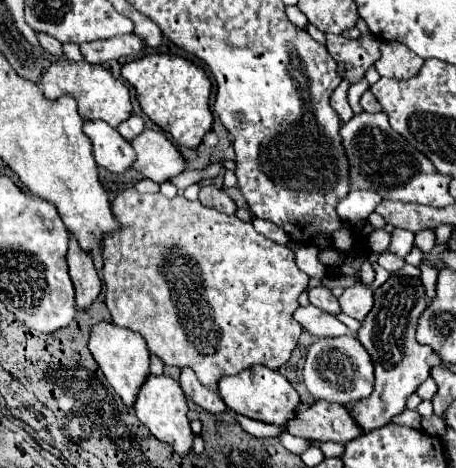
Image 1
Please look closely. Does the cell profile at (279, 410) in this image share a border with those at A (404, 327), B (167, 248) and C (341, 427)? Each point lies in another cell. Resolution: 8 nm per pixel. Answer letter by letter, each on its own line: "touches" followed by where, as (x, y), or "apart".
A: apart
B: touches (243, 370)
C: touches (293, 417)

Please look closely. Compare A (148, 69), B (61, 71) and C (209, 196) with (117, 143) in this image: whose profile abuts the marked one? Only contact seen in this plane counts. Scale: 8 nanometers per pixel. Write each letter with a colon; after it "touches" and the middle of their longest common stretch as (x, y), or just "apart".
A: apart
B: touches (101, 120)
C: apart

